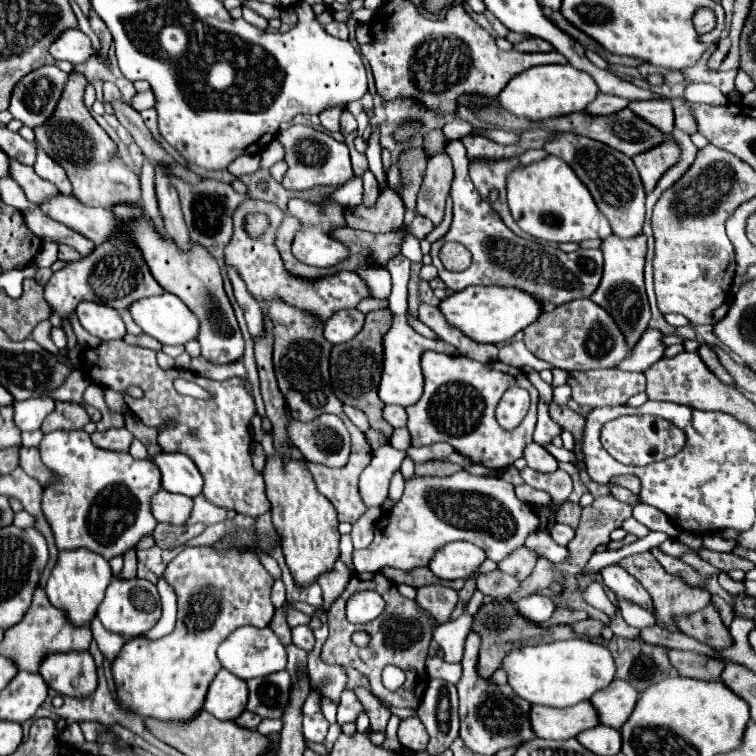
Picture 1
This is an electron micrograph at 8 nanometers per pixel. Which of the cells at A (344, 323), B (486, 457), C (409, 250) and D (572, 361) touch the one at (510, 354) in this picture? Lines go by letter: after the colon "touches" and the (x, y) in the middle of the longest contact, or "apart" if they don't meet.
A: apart
B: touches (509, 364)
C: apart
D: touches (536, 356)

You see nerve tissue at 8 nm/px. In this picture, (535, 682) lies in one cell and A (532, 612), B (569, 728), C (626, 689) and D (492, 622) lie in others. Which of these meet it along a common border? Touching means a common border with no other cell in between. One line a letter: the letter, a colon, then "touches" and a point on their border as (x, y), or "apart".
A: apart
B: touches (560, 707)
C: touches (602, 689)
D: touches (536, 644)

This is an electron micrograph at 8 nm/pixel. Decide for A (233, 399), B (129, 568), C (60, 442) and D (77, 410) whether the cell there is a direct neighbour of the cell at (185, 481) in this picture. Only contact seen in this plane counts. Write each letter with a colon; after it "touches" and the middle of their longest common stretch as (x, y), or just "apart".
A: touches (193, 462)
B: apart
C: touches (159, 471)
D: apart

